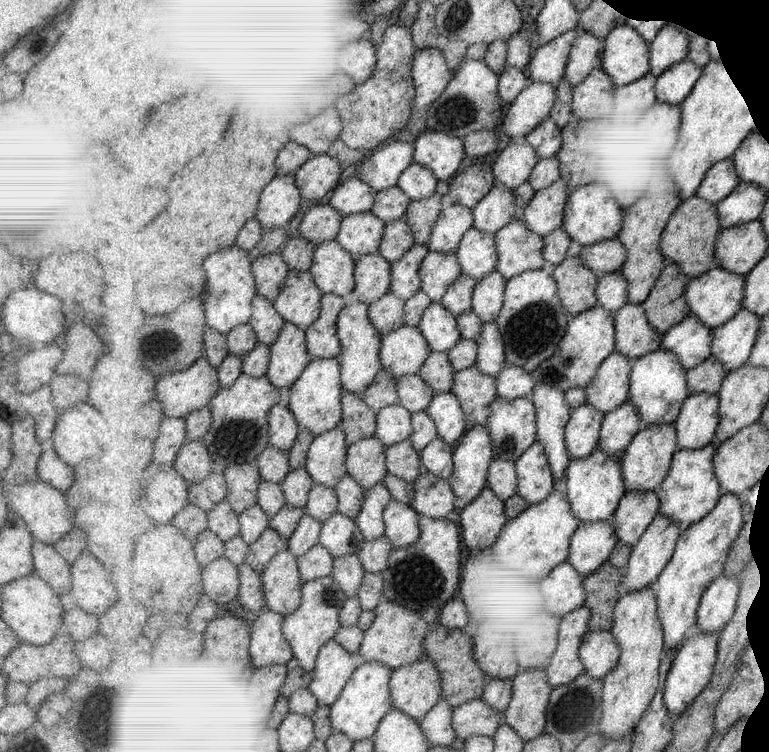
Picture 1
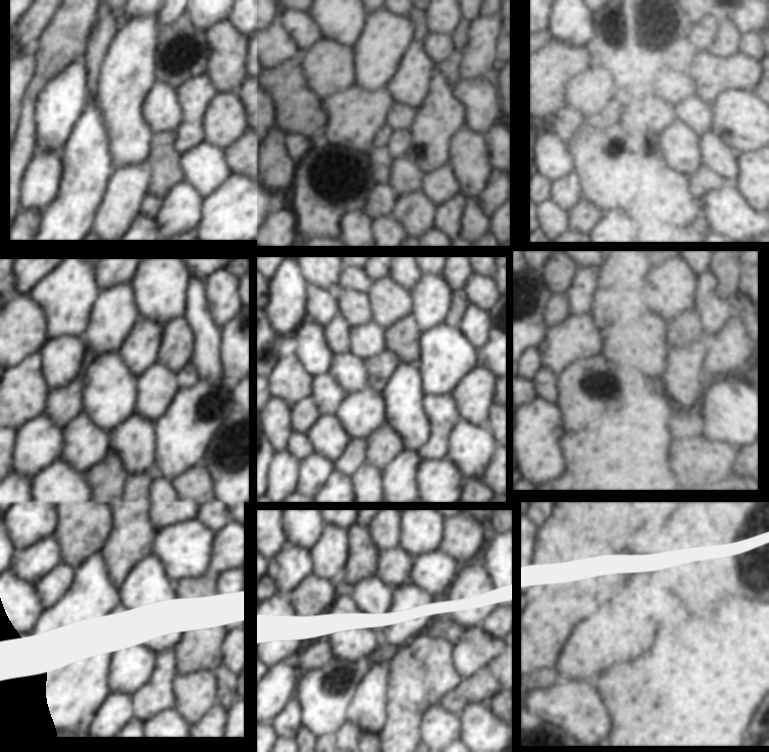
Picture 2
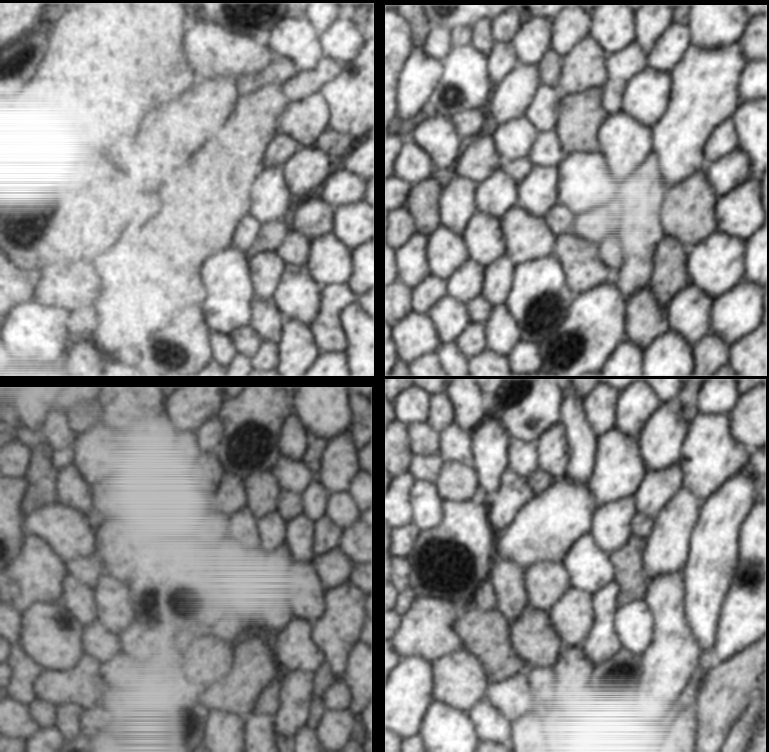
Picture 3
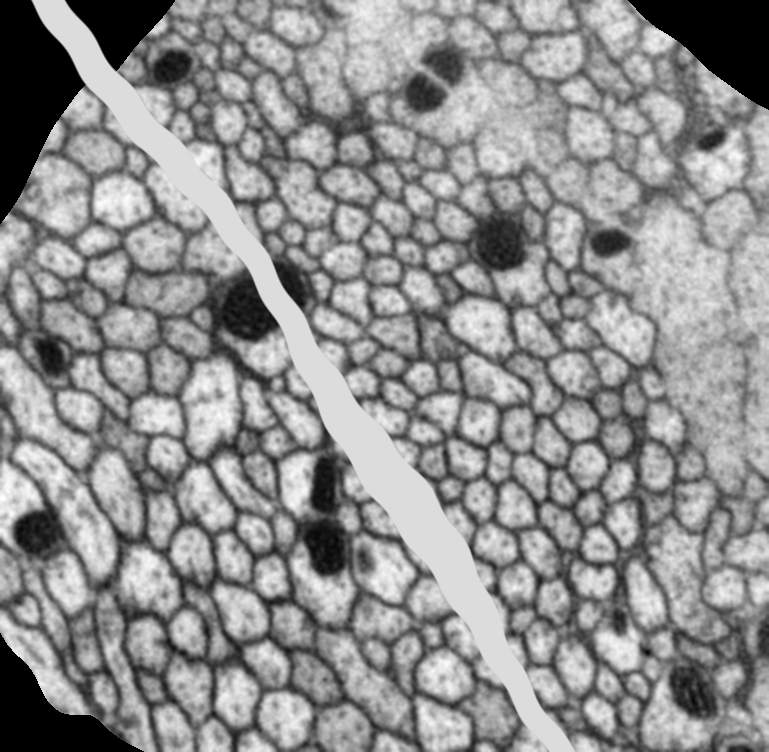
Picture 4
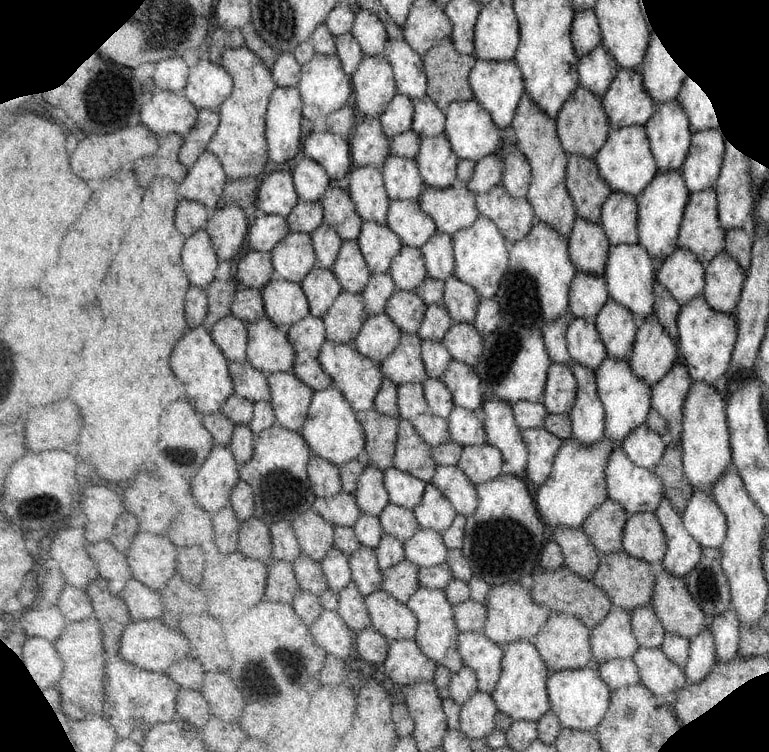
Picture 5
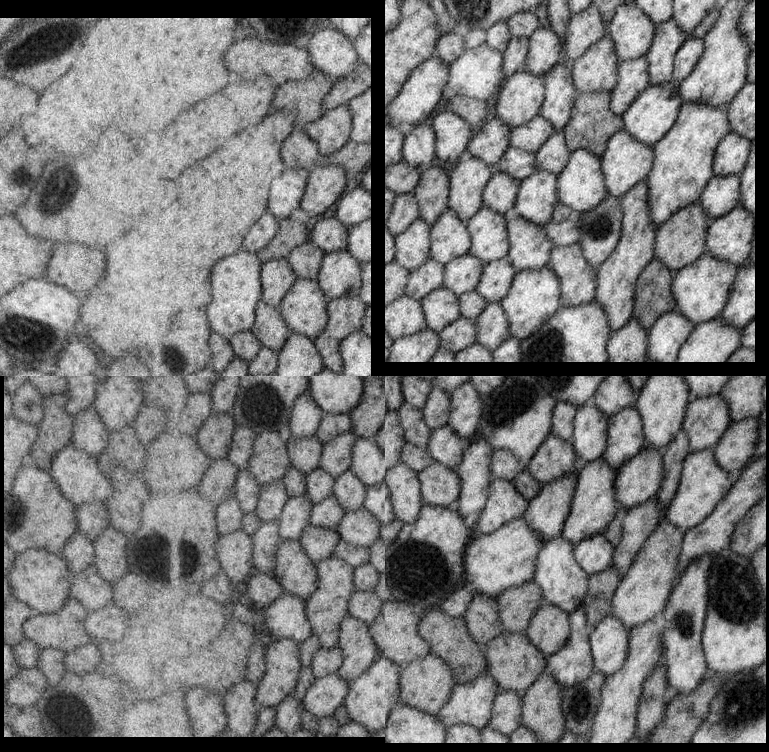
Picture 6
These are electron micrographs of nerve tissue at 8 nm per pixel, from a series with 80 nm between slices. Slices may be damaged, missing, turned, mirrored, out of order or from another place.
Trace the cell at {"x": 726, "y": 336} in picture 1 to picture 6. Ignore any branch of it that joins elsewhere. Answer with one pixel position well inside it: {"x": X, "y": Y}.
{"x": 712, "y": 344}

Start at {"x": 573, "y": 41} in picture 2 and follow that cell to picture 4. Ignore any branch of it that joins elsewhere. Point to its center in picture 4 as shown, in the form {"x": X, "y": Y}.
{"x": 296, "y": 28}

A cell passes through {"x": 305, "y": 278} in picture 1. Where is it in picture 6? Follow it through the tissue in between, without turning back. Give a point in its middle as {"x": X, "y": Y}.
{"x": 306, "y": 310}

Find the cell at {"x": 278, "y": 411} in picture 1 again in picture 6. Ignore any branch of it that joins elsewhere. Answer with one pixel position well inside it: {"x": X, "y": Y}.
{"x": 307, "y": 417}

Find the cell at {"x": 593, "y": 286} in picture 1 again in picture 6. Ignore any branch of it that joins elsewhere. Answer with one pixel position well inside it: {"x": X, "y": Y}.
{"x": 578, "y": 279}

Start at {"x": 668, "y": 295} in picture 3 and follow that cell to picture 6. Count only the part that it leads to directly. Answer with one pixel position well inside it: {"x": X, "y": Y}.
{"x": 653, "y": 299}

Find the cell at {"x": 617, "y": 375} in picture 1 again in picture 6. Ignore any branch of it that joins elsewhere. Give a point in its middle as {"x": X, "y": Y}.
{"x": 617, "y": 392}

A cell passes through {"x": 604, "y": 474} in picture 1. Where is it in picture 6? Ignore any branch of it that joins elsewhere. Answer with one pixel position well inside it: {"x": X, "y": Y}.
{"x": 595, "y": 506}

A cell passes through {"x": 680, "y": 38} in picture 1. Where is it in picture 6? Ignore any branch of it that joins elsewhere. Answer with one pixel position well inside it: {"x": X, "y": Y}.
{"x": 669, "y": 39}

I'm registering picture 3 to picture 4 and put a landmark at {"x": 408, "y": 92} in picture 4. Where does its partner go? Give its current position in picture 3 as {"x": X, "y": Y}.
{"x": 192, "y": 615}

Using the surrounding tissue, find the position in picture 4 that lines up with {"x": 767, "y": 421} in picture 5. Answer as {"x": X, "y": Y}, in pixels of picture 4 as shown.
{"x": 61, "y": 520}

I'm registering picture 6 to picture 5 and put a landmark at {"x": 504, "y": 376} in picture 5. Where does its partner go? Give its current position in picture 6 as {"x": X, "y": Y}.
{"x": 508, "y": 418}

